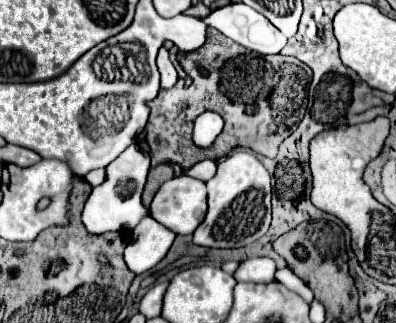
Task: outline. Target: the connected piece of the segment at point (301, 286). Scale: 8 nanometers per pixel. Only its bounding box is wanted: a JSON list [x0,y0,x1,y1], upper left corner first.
[275,269,313,303]

